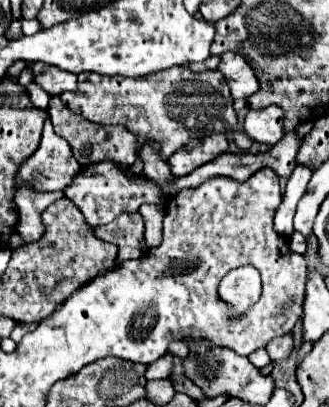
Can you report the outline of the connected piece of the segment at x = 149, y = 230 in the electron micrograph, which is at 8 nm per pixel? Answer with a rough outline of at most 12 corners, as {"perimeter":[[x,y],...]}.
{"perimeter":[[156,204],[138,210],[146,224],[146,246],[162,242],[164,210]]}

